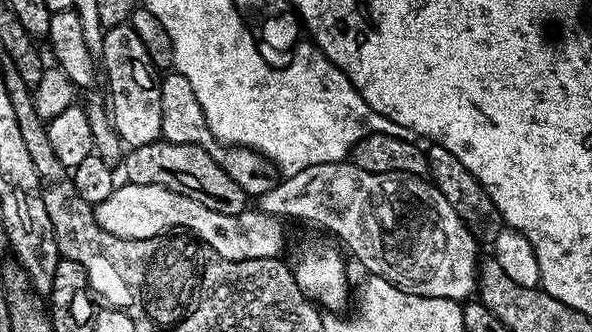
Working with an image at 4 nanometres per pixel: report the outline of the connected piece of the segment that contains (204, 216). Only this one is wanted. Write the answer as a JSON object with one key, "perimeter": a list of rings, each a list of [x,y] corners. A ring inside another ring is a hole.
{"perimeter":[[[121,183],[104,202],[95,205],[94,213],[97,224],[118,238],[144,240],[144,238],[152,238],[180,229],[190,233],[201,243],[208,244],[219,259],[228,261],[250,261],[270,257],[277,259],[282,254],[286,242],[283,221],[277,216],[268,215],[258,208],[247,208],[238,215],[221,214],[220,211],[211,210],[203,203],[188,198],[178,191],[168,190],[167,187],[155,184]]]}

